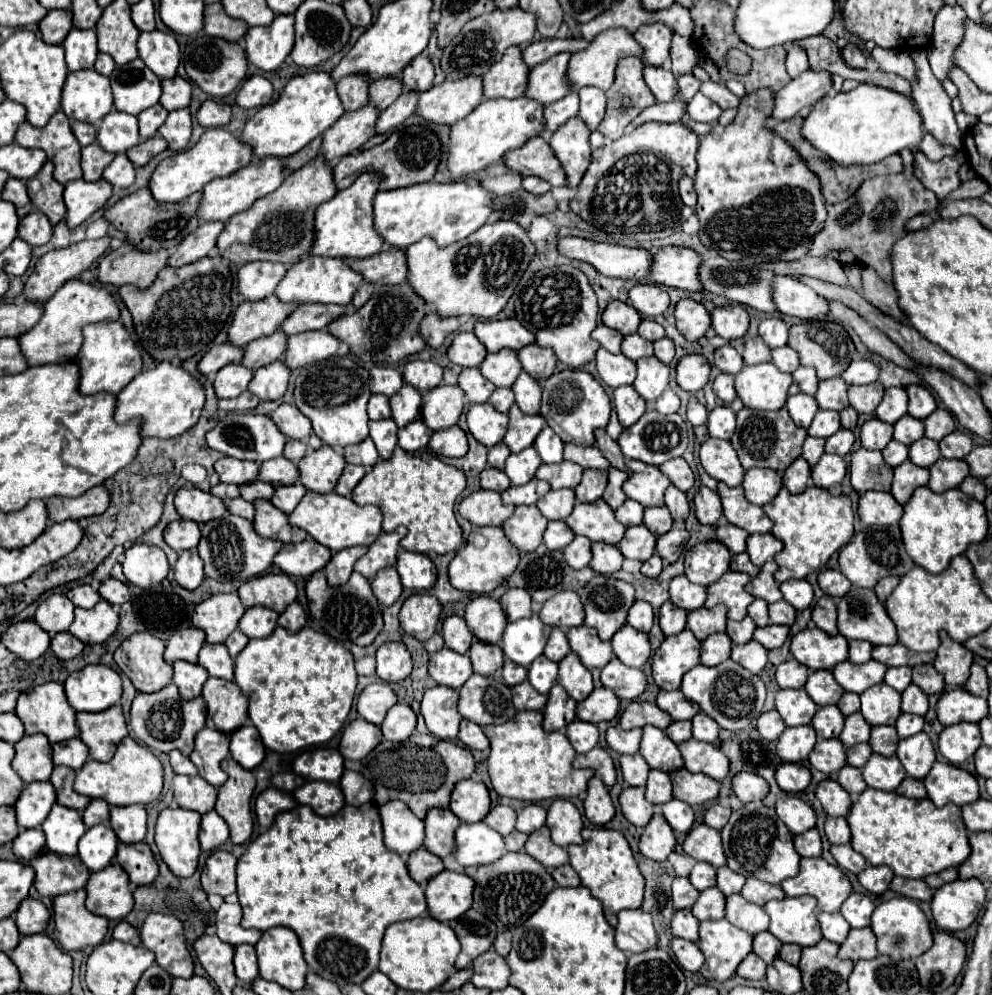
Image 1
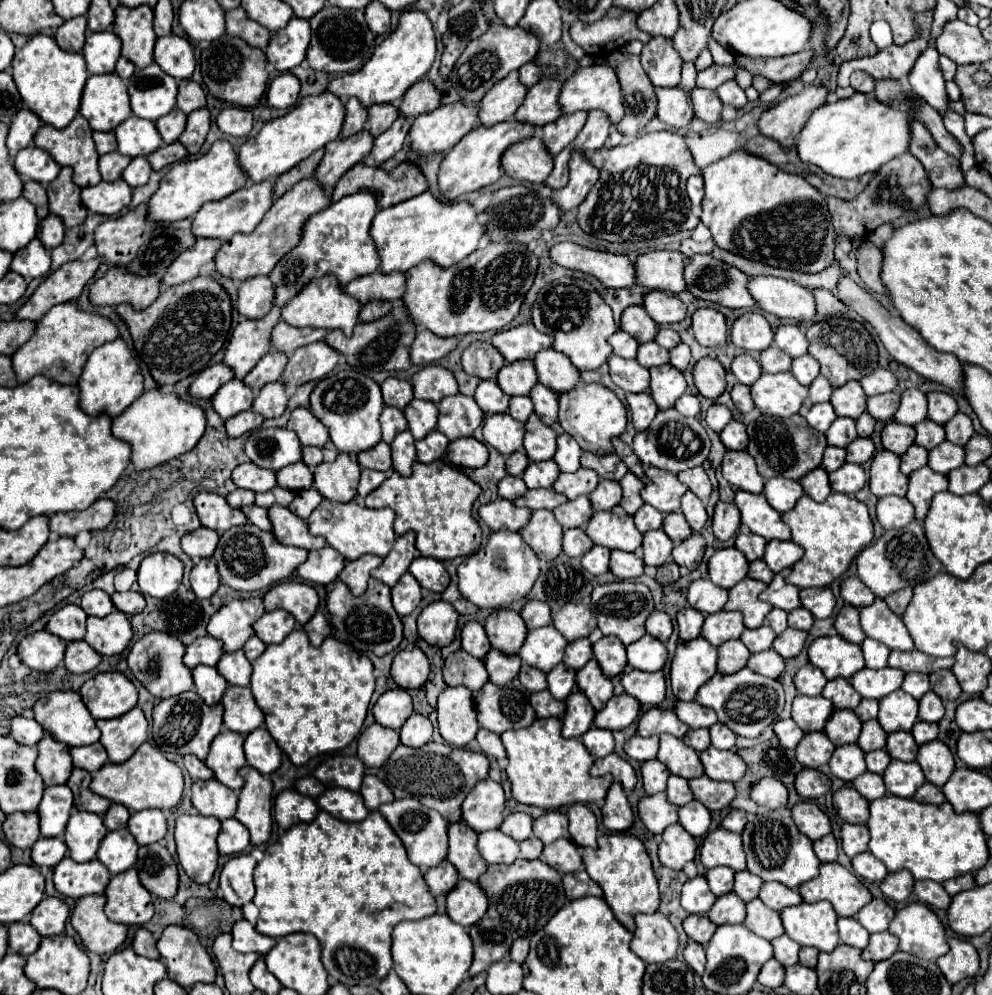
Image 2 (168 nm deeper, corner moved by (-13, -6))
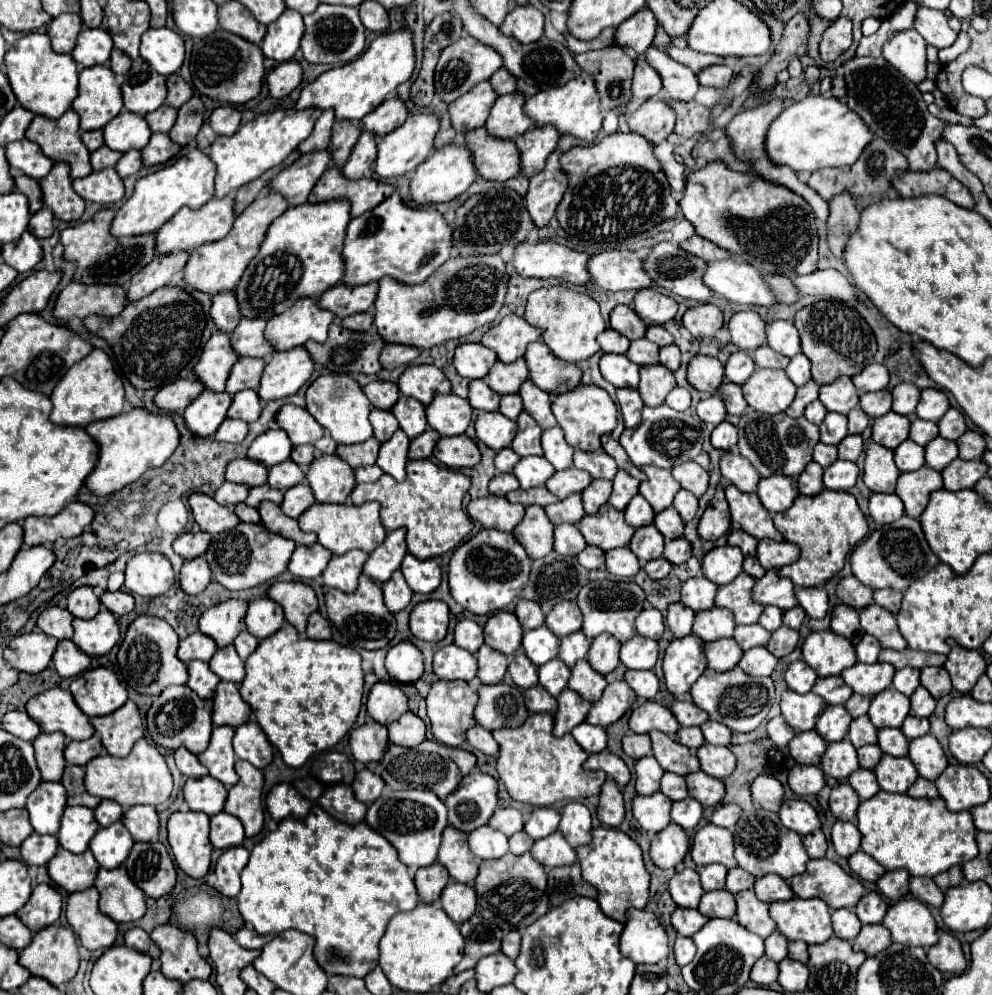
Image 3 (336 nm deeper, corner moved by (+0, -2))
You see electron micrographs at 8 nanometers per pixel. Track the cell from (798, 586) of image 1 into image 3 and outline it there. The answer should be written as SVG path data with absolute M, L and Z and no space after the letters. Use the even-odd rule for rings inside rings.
M817 586L817 588L795 588L795 596L799 600L799 606L807 612L809 618L823 618L827 614L829 608L829 600L827 600L827 592L825 588Z

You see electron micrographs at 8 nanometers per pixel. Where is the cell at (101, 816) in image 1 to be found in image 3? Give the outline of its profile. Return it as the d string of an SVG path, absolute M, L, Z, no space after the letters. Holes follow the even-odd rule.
M101 800L101 804L95 808L95 820L99 822L101 828L107 828L109 824L121 820L121 816L123 816L123 808L113 800Z

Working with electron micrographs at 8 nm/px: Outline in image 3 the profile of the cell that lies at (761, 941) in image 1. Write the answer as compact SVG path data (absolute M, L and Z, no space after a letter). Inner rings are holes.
M773 932L765 938L765 956L773 962L781 962L787 956L787 944L789 940L781 932Z

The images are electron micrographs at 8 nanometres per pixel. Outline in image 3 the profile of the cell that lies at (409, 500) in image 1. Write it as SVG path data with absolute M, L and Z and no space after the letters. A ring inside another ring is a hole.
M409 460L407 480L397 482L393 476L383 474L377 482L357 484L351 492L355 504L375 500L381 504L381 520L387 532L403 526L407 528L407 550L421 558L435 558L457 548L473 530L473 520L463 512L463 496L469 490L469 478L457 470L439 466L431 460Z

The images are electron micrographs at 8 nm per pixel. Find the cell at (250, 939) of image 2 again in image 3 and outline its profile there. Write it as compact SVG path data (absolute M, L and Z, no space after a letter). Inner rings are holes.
M239 928L235 934L233 934L233 938L235 938L235 942L239 944L239 946L243 946L243 948L263 948L273 936L269 936L269 934L257 934L255 930L251 930L251 928Z

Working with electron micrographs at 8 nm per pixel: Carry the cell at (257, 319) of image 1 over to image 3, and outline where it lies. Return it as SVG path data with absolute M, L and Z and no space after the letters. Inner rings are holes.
M217 330L207 340L207 344L201 352L201 358L195 366L195 376L201 378L201 382L205 384L207 390L223 392L229 372L237 360L239 360L239 354L233 352L229 332Z

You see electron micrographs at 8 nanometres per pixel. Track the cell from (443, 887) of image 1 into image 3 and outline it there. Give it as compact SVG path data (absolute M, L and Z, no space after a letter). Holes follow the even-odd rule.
M449 882L447 888L443 888L441 906L455 924L463 924L465 920L469 920L477 906L477 894L473 884Z

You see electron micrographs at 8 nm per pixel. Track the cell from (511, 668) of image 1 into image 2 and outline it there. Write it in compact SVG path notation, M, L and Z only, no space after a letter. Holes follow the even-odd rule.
M522 664L518 680L522 682L522 686L528 692L540 692L540 690L544 690L548 686L546 684L546 674L542 670L534 668L534 666L528 666L528 664Z

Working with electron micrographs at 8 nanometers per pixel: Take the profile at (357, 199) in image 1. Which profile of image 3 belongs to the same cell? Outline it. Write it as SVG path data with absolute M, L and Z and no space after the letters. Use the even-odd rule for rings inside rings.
M345 198L317 204L307 202L283 212L269 226L259 254L251 260L235 288L241 316L269 320L287 310L299 296L319 298L325 290L341 282L345 276L343 246L349 220L351 204Z

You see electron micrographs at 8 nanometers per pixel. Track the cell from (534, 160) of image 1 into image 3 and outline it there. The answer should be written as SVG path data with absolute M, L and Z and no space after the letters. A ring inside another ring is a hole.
M479 128L475 132L467 132L465 144L473 152L479 176L497 182L505 182L509 178L519 176L521 156L513 140L499 140L491 136L487 128Z

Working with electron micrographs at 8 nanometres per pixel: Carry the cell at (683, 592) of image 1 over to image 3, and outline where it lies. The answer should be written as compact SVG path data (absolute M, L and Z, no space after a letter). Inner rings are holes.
M691 578L681 586L681 602L699 612L699 610L707 610L713 606L713 598L717 592L717 584L709 582L707 578Z

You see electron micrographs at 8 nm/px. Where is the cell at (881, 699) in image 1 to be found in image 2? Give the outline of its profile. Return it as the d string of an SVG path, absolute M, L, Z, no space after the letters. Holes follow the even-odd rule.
M896 690L880 700L878 722L888 734L899 730L911 731L918 720L918 700L904 690Z

